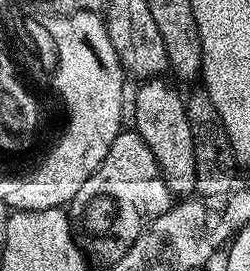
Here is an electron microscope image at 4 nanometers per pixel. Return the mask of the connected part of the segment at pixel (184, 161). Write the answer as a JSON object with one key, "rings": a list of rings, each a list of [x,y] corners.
{"rings":[[[165,77],[147,78],[138,86],[136,92],[136,120],[133,129],[146,141],[152,156],[156,156],[162,179],[168,184],[171,195],[190,196],[195,193],[196,184],[196,157],[193,151],[192,131],[189,128],[186,104],[183,95],[178,95],[178,90],[173,86],[173,81],[165,82]]]}

